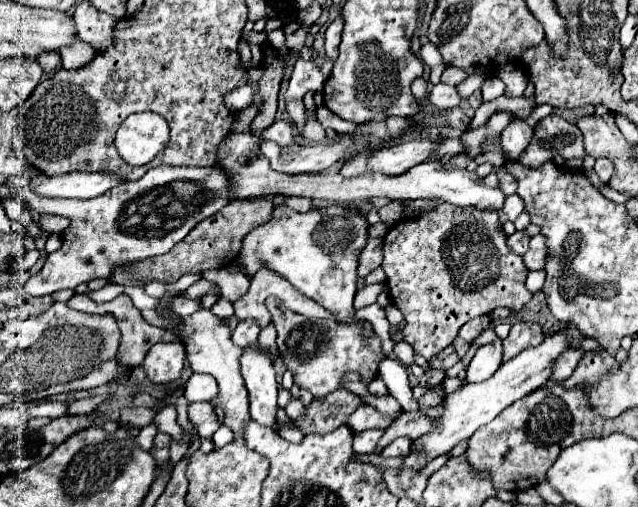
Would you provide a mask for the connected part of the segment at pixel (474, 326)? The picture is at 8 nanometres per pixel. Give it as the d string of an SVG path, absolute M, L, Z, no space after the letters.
M486 315L486 317L476 317L476 319L468 321L468 323L460 329L460 337L462 337L464 341L472 343L472 341L488 327L488 323L490 323L490 317L488 317L488 315Z

